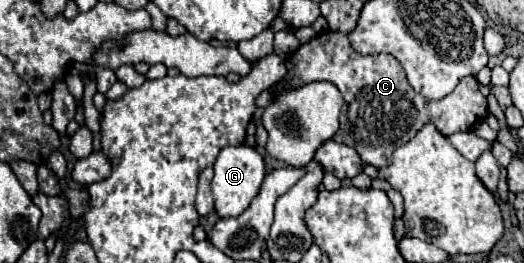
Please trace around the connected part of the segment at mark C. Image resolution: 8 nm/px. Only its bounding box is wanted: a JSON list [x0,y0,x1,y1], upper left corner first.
[286,32,488,168]

